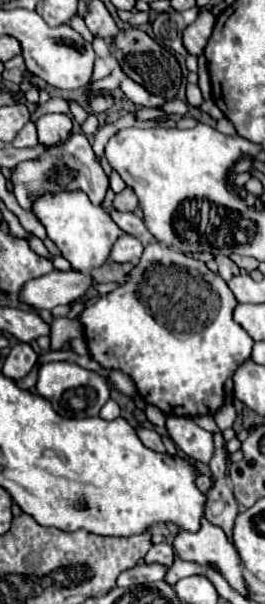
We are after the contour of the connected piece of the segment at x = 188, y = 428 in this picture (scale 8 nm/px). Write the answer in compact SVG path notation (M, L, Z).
M168 416L166 418L166 428L174 444L192 460L208 464L212 458L212 434L198 428L192 418L184 416Z

